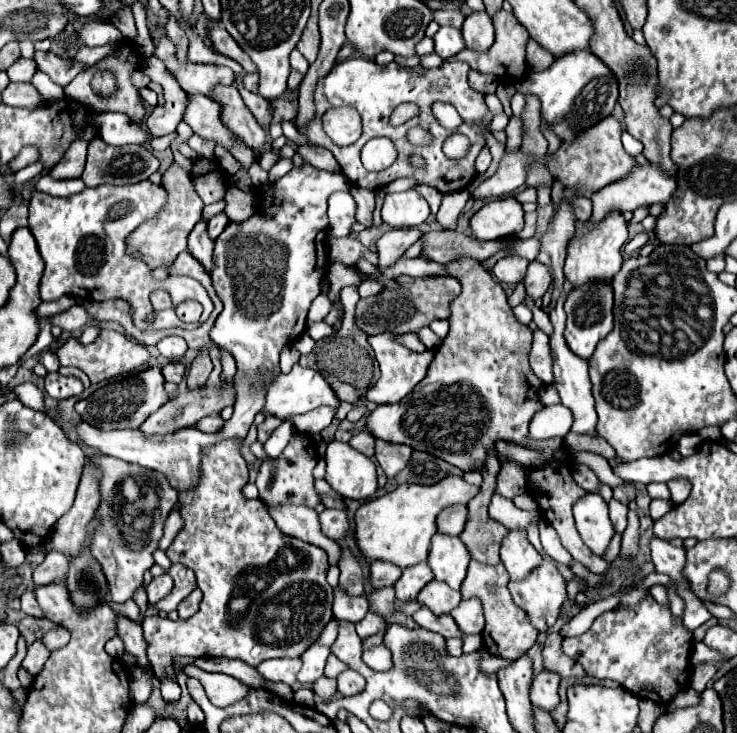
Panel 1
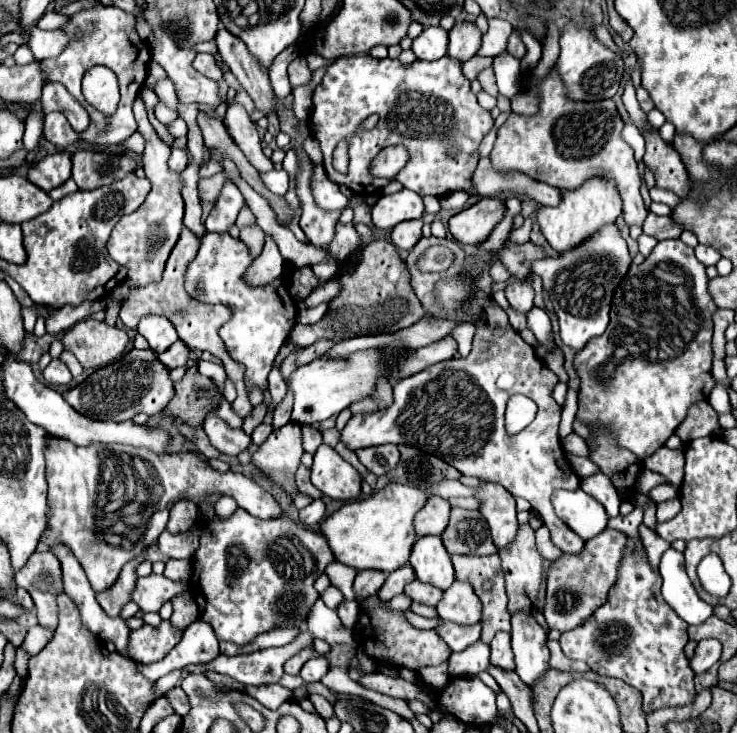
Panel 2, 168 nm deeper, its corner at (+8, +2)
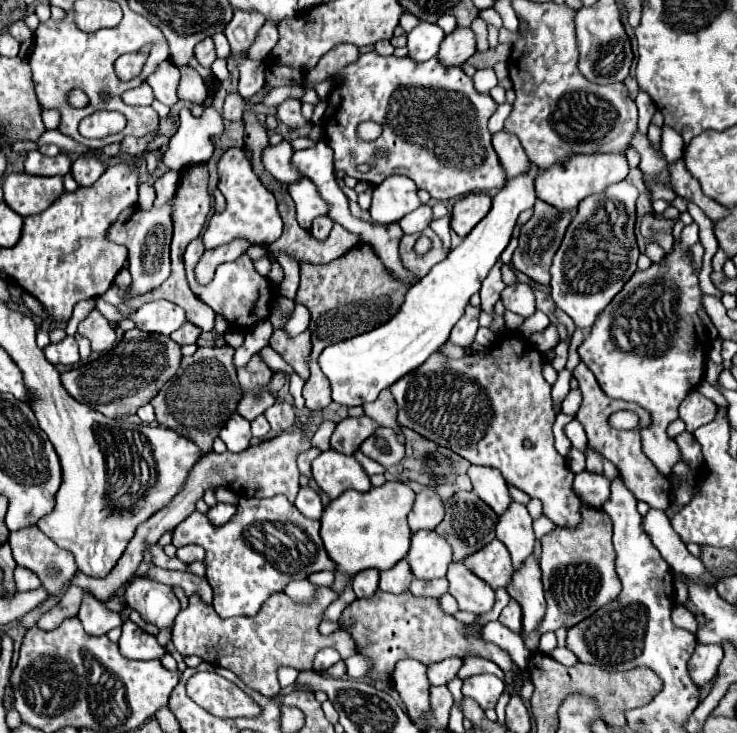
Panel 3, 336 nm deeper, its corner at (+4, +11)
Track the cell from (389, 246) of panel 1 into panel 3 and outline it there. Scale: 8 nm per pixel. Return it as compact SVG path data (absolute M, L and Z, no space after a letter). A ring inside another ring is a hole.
M421 205L419 209L415 209L415 211L411 211L409 215L405 215L405 217L399 221L399 225L401 225L401 229L409 235L409 233L419 233L419 231L427 229L427 227L431 225L431 221L433 221L431 207L429 207L429 205Z

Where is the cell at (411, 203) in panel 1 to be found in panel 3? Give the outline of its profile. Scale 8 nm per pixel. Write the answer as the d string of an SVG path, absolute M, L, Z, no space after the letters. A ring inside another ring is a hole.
M391 175L373 189L369 213L375 223L389 225L403 219L419 205L421 201L417 197L417 185L409 177Z

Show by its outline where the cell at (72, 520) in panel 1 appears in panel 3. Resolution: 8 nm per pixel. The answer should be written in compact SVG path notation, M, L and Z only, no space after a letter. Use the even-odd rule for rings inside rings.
M91 593L85 595L77 617L83 623L83 629L85 629L87 635L105 635L107 631L111 631L115 627L121 627L121 623L123 623L119 613L109 611Z

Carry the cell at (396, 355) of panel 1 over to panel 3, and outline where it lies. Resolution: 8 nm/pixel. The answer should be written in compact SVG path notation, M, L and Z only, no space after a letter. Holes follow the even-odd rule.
M470 303L467 305L464 315L453 327L453 333L451 333L451 341L455 341L455 345L471 347L479 328L480 313L480 307L474 307Z

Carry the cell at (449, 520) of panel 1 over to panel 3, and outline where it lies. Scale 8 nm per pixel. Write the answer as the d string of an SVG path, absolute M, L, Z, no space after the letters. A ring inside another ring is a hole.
M423 489L417 493L413 509L409 513L409 527L411 531L421 531L421 529L435 529L445 515L443 499L433 491L433 489Z

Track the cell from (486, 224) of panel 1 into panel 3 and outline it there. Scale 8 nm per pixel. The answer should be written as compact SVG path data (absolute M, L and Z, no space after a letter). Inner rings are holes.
M471 193L459 199L451 211L451 229L459 237L469 235L469 231L489 213L489 209L491 199L485 193Z

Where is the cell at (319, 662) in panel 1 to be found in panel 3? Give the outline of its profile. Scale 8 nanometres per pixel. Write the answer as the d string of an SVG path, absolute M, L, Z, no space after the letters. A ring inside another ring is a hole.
M325 647L325 649L321 649L321 651L317 653L315 663L313 663L313 669L315 669L315 671L325 671L325 669L329 669L331 665L335 665L337 661L341 661L339 653L337 653L335 649L331 649L331 647Z

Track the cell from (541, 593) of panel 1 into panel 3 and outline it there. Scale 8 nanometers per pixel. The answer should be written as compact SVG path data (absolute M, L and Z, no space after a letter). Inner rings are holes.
M511 503L497 523L497 539L509 549L513 567L517 569L535 547L535 533L531 527L533 519L525 505Z

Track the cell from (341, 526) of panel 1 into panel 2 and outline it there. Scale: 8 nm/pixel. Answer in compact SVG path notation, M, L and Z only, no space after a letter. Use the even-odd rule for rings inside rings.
M313 500L309 506L305 506L303 510L299 510L299 518L303 524L313 526L313 524L321 524L325 520L325 504L323 500Z

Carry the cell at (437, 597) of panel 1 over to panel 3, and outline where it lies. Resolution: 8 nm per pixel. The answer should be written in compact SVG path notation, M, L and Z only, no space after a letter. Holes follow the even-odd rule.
M413 579L409 591L415 595L415 597L435 597L439 599L443 593L447 593L447 579L431 579L431 581L419 581L419 579Z

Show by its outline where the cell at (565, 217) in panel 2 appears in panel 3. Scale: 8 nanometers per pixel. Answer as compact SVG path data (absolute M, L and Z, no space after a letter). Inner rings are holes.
M591 153L591 155L575 155L567 157L567 161L559 161L551 169L545 169L537 175L535 191L537 197L547 201L557 209L575 209L579 201L591 193L603 193L605 187L625 179L629 173L629 165L625 155L619 153Z

